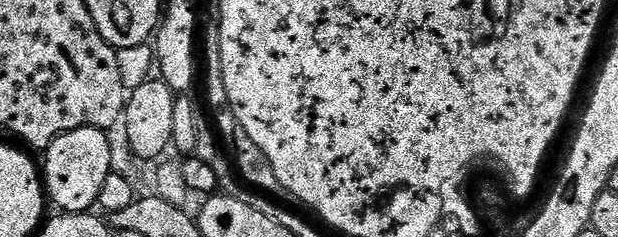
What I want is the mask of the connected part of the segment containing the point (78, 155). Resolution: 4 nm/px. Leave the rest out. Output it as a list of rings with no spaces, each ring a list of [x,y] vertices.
[[[83,127],[59,135],[44,150],[43,188],[48,200],[58,205],[61,213],[87,213],[97,205],[99,191],[114,168],[109,146],[110,134],[104,129]]]

